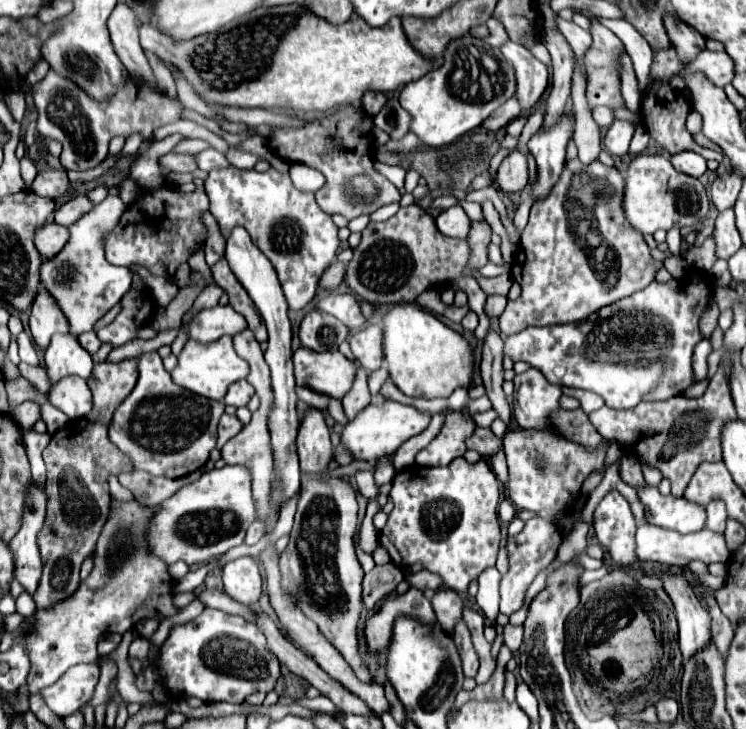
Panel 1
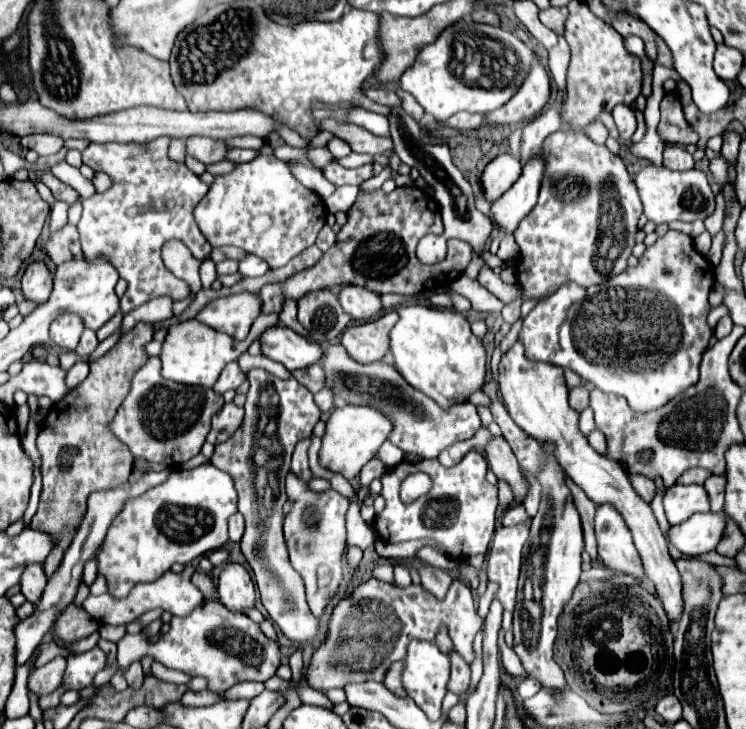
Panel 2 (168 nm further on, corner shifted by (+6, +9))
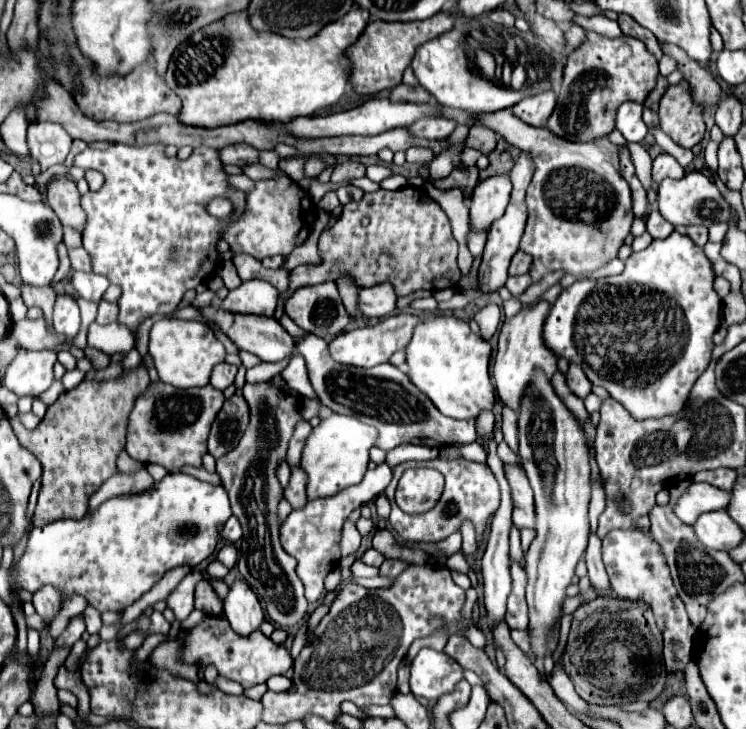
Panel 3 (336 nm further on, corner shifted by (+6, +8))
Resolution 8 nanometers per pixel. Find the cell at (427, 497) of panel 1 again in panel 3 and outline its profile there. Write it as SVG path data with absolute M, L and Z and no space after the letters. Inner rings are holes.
M432 459L426 463L402 463L398 467L394 467L394 479L390 481L390 485L384 489L384 493L388 495L390 503L392 503L392 513L390 513L390 527L394 529L394 533L406 541L406 543L432 543L432 541L442 541L448 535L460 531L464 521L472 521L474 529L476 529L476 543L482 543L484 531L488 527L488 519L498 511L500 507L500 489L498 483L492 475L492 471L486 465L474 463L474 461L466 461L466 459L456 459L456 461L444 461L444 459ZM408 467L432 467L438 469L444 479L446 479L446 487L442 493L442 499L436 503L434 509L430 509L428 513L420 513L420 515L408 515L402 513L402 509L396 505L394 501L394 491L396 491L396 483L400 479L400 475L408 469Z

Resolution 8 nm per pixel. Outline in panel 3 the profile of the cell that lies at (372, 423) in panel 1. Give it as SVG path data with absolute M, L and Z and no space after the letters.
M332 413L324 419L318 427L312 429L304 453L302 453L302 469L308 475L308 499L318 499L324 495L334 495L348 485L360 483L368 463L370 463L370 449L376 445L378 431L372 425L362 423L356 417Z

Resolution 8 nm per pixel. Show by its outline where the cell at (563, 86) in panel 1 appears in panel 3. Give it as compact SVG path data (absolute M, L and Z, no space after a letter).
M520 151L512 171L510 171L510 179L512 179L512 201L524 201L526 189L530 185L530 179L534 175L534 163L528 157L528 151Z

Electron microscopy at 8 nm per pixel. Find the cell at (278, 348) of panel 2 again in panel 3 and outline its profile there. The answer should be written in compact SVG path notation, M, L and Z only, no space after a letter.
M224 311L204 313L222 327L238 349L254 353L266 363L276 363L296 353L294 339L274 317L228 315Z

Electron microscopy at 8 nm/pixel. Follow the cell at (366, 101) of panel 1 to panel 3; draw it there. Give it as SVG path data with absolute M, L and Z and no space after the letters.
M398 85L390 91L390 101L394 103L428 103L430 97L428 97L428 91L424 91L420 85L418 85L418 91L414 87L408 87L408 85Z

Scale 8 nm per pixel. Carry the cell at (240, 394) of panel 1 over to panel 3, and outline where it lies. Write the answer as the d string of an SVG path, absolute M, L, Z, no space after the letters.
M218 363L212 371L212 379L210 379L210 385L224 391L228 385L234 383L234 377L236 377L236 371L238 367L236 365L228 365L228 363Z

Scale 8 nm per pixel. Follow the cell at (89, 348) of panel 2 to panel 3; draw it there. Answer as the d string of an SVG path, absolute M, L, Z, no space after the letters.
M90 345L84 347L84 355L92 361L92 365L94 365L96 369L104 369L104 367L110 363L110 355L106 355L106 353L102 353L100 349L94 349L94 347L90 347Z

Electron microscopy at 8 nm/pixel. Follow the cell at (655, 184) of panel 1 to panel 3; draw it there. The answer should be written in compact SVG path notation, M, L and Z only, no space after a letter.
M688 171L682 179L664 179L658 185L658 209L674 227L678 225L704 225L710 227L712 223L724 221L728 215L728 203L720 195L714 181L704 175L702 171Z

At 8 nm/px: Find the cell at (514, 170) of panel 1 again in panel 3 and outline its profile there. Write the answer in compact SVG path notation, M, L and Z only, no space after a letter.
M492 175L480 181L474 187L470 203L472 227L488 229L494 219L504 215L504 209L510 201L510 193L512 193L512 183L508 175Z

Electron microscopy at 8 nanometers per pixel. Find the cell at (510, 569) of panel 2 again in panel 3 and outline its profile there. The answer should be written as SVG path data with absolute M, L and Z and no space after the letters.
M510 559L510 577L512 577L512 591L508 597L508 611L506 611L506 625L510 629L524 629L528 627L528 607L524 603L524 571L520 563Z

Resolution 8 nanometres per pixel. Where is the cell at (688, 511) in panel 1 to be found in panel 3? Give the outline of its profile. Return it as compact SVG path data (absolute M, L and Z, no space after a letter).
M690 483L688 489L682 493L682 497L674 505L674 513L680 521L686 525L692 525L696 521L696 515L704 511L716 511L724 509L728 505L730 493L720 491L708 483Z

